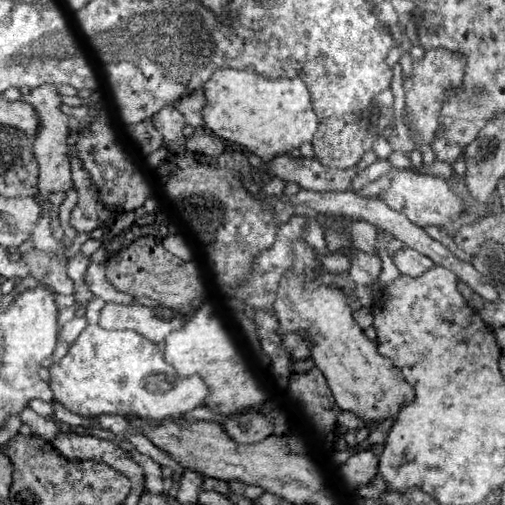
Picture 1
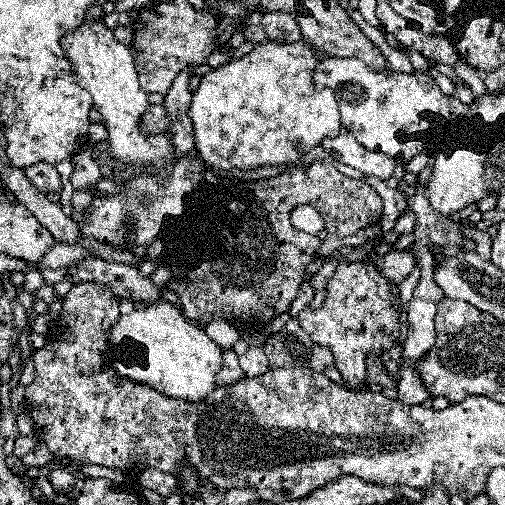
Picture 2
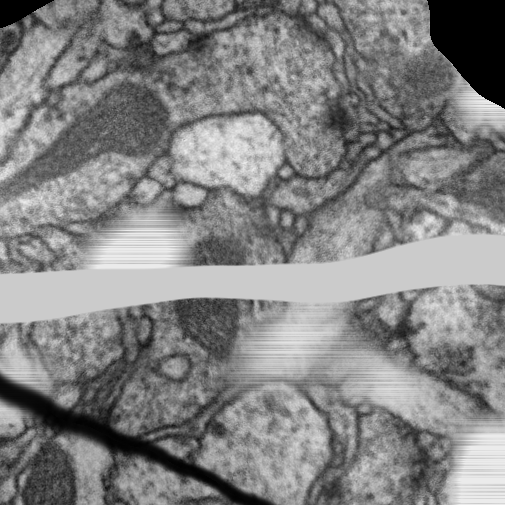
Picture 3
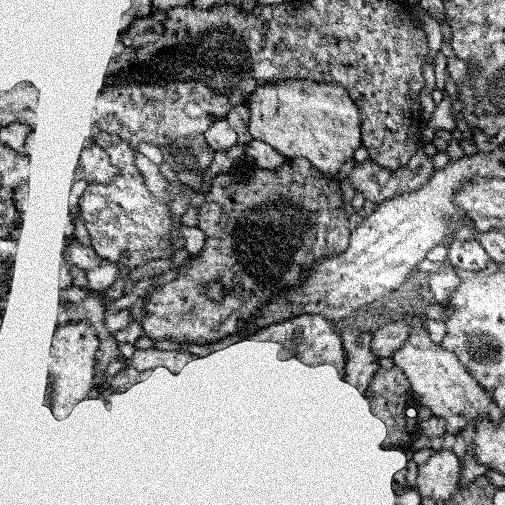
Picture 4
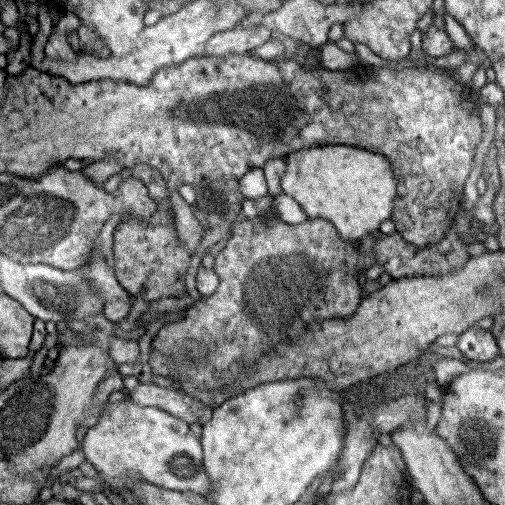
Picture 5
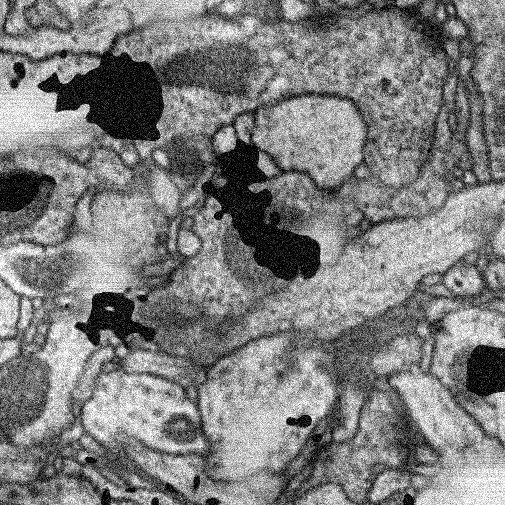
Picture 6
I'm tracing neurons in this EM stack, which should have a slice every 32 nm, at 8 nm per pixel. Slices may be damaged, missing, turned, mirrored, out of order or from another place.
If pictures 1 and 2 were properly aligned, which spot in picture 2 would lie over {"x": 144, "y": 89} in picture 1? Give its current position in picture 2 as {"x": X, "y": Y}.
{"x": 267, "y": 397}

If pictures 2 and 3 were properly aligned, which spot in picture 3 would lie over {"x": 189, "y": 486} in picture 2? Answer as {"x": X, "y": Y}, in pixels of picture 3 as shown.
{"x": 141, "y": 55}

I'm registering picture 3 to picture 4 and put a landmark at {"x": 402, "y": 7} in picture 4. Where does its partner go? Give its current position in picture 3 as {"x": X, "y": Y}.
{"x": 301, "y": 22}

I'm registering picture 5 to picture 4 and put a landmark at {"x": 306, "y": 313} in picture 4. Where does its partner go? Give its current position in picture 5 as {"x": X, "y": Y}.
{"x": 310, "y": 375}

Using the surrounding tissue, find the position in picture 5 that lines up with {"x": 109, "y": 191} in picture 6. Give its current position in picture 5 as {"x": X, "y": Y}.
{"x": 133, "y": 222}

